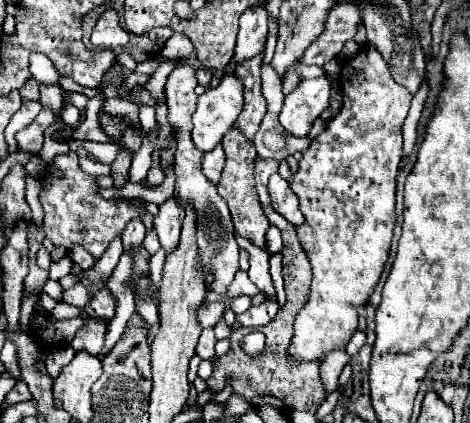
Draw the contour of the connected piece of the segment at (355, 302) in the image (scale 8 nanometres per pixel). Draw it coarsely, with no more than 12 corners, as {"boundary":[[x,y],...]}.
{"boundary":[[375,45],[291,189],[289,353],[345,347],[385,269],[411,93]]}

